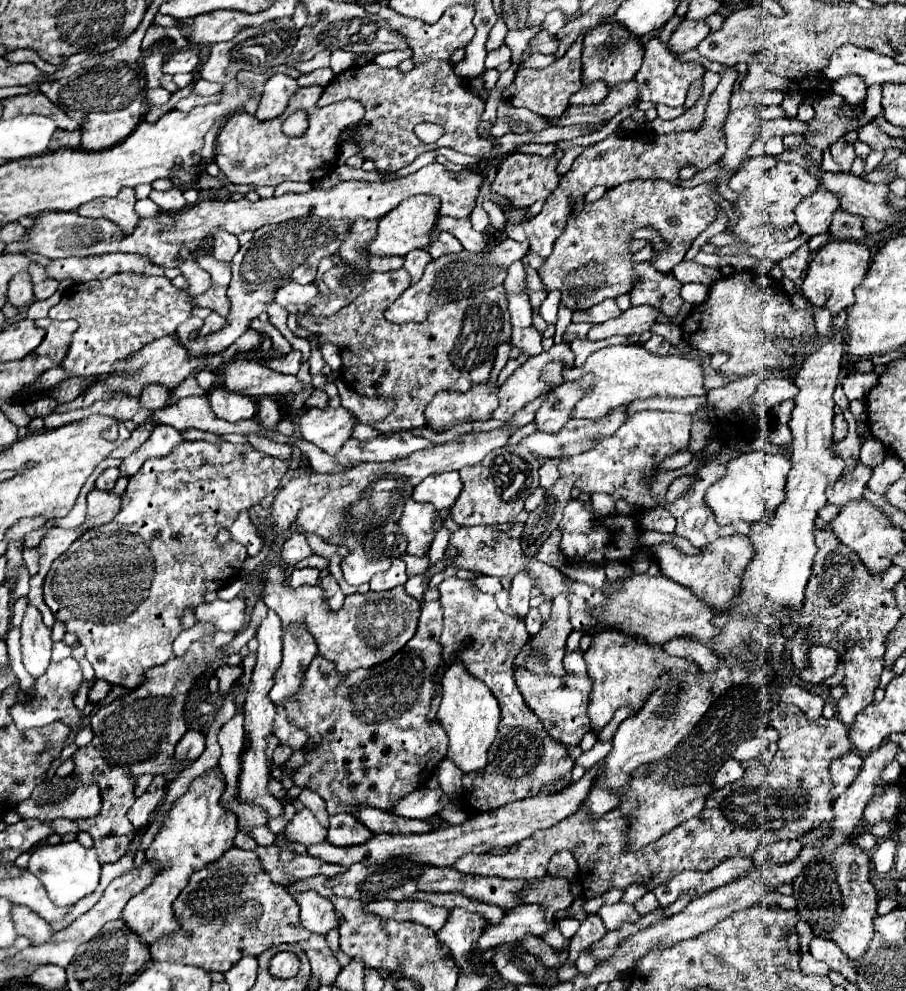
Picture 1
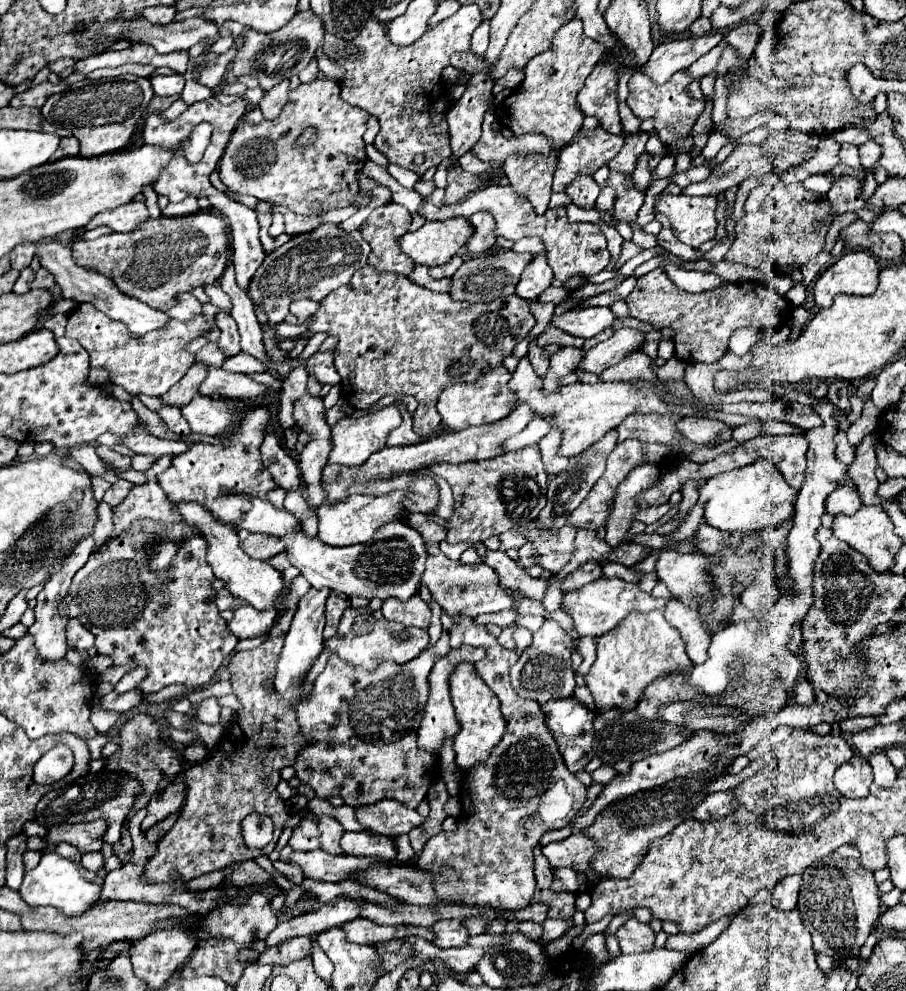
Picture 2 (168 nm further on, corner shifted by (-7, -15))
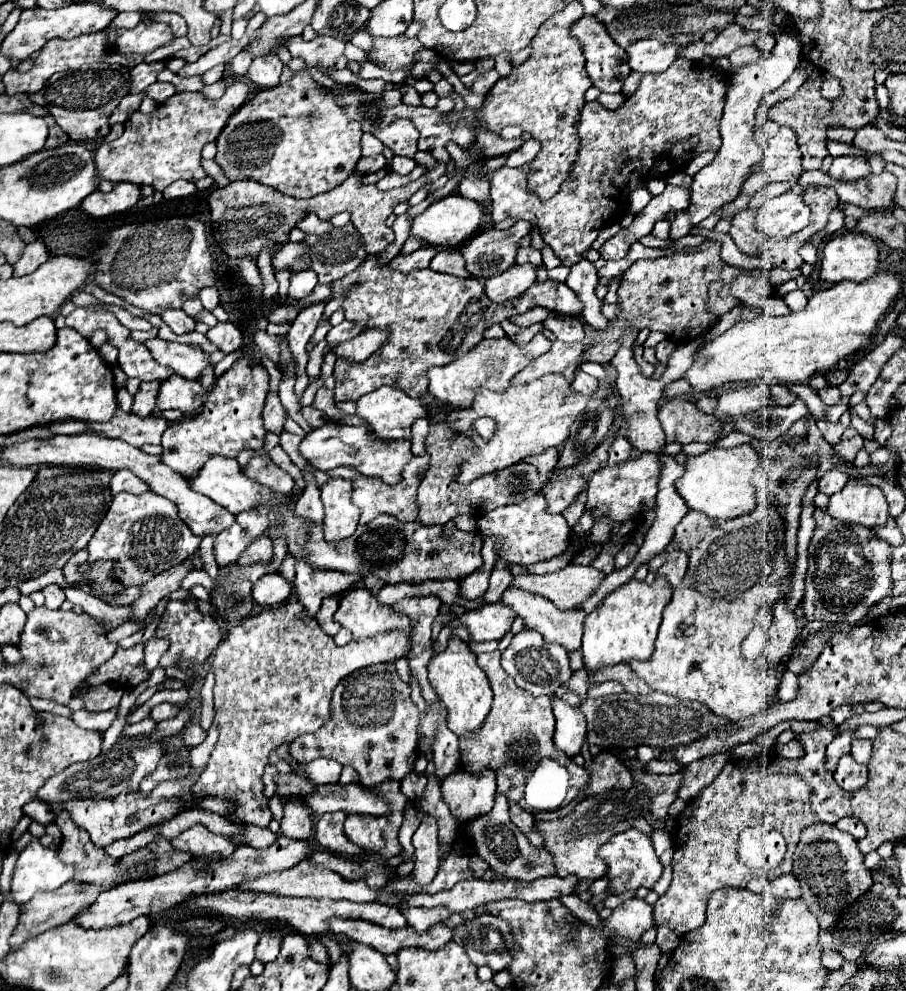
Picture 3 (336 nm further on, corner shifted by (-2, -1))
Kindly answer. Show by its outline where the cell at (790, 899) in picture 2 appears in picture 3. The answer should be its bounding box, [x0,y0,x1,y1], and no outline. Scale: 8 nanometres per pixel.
[772,874,800,900]

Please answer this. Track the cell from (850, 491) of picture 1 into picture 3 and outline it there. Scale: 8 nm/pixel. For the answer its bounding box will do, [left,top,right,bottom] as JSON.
[818,470,848,496]

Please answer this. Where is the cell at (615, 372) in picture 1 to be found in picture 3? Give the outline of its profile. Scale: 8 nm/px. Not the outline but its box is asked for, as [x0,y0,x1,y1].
[446,374,590,484]

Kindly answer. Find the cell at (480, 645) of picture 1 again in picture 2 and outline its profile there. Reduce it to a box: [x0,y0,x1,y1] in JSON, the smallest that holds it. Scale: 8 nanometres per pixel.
[417,616,587,910]

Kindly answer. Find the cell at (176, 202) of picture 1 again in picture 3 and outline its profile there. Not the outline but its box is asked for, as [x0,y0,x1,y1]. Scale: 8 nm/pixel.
[162,180,196,200]

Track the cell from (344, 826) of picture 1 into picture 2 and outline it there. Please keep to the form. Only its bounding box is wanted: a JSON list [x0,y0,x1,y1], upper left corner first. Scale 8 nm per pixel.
[341,832,395,862]

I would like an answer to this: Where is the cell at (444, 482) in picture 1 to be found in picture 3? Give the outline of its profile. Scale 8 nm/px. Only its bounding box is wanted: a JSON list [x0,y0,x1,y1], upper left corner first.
[300,422,414,484]

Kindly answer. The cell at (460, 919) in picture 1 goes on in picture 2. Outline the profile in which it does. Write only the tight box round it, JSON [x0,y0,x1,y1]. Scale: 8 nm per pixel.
[431,920,469,948]

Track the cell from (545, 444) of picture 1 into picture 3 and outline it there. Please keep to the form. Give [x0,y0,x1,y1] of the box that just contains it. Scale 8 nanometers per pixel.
[658,398,722,444]

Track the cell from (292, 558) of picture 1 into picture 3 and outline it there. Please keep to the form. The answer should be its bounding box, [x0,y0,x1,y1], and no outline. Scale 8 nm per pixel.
[238,536,274,566]

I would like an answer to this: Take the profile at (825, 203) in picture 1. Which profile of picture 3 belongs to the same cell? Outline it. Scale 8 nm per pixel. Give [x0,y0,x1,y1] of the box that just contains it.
[830,156,870,182]

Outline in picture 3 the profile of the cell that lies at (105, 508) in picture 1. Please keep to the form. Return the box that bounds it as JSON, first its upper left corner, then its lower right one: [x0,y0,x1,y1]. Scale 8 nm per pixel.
[42,584,66,608]

